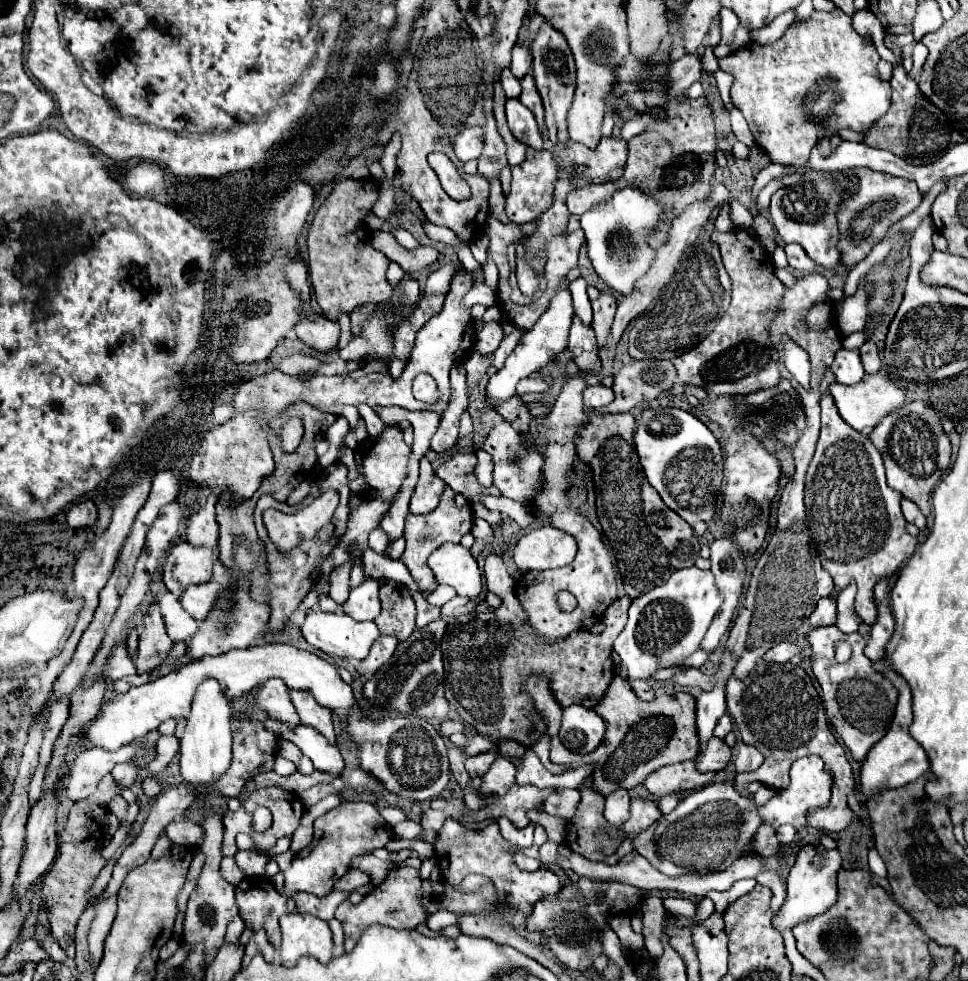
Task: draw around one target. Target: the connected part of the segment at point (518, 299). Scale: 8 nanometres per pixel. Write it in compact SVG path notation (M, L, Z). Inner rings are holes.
M512 268L511 270L509 285L511 287L510 300L512 300L514 304L530 304L530 302L532 302L532 298L528 298L528 296L522 296L522 292L518 288L518 284L516 282L515 268Z

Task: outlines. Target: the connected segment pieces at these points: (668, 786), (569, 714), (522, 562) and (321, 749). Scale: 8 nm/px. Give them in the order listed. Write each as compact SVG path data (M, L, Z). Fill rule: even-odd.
M688 760L688 762L680 762L680 764L672 764L672 766L664 766L656 772L652 772L644 786L646 790L660 798L664 794L670 794L670 792L692 792L696 788L704 788L712 782L712 776L714 774L702 774L694 760Z
M572 704L564 708L558 736L568 750L576 754L590 754L596 746L600 746L604 730L604 720L594 710Z
M534 528L520 536L514 546L514 562L518 570L550 570L566 566L576 556L576 540L556 528Z
M270 716L260 718L262 726L276 732L278 738L294 742L304 756L308 756L314 762L314 768L320 772L332 772L334 776L342 776L344 772L344 760L336 746L328 744L324 736L320 736L314 728L296 724L280 724L280 720L272 720Z

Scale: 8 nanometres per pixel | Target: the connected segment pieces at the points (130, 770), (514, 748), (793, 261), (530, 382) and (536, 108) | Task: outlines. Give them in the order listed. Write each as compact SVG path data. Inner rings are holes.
M124 762L124 764L118 764L114 770L112 770L112 776L114 780L124 786L124 788L130 788L136 780L138 780L138 766L134 762Z
M506 740L506 742L500 742L500 746L498 746L498 752L500 752L500 754L504 754L504 756L522 758L522 754L524 754L524 748L522 748L518 742Z
M786 244L784 250L786 250L788 264L794 270L800 270L800 272L812 272L812 270L816 270L816 264L812 264L812 258L808 258L808 254L804 252L804 248L800 248L798 244Z
M530 376L530 378L522 378L522 380L518 382L518 386L516 386L516 394L518 394L518 396L524 396L524 394L534 392L534 390L548 392L550 386L548 386L546 380L542 380L542 378L534 378L534 376Z
M528 72L528 76L522 78L522 94L520 94L520 102L524 102L536 116L536 122L540 128L544 128L544 108L542 108L542 98L536 90L536 84L534 84L534 78L532 74Z

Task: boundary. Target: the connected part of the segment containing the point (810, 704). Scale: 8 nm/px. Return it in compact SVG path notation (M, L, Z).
M760 660L748 678L736 680L734 676L730 676L726 684L726 708L738 726L742 742L756 746L764 754L764 762L756 771L736 775L735 788L742 796L753 799L754 794L746 786L755 781L774 790L784 790L788 786L788 770L792 762L802 756L816 754L824 760L824 768L832 772L834 784L828 806L816 808L812 810L812 816L808 816L808 828L840 832L852 822L854 812L846 802L846 796L856 790L852 768L842 746L830 732L828 718L824 706L820 704L814 682L800 666L794 666L790 662L766 664L764 660Z

